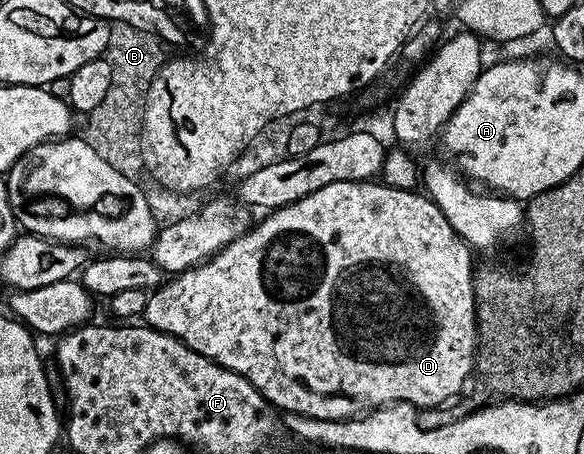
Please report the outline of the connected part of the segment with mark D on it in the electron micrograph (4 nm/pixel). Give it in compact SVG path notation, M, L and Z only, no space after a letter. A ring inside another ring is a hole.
M334 181L263 216L266 217L259 224L257 221L249 232L224 246L203 264L195 264L184 272L171 275L161 288L153 289L147 298L145 323L158 332L166 332L177 340L183 340L189 348L196 350L196 354L240 374L258 388L258 393L265 400L283 413L295 412L321 420L352 420L387 404L413 404L415 408L422 409L454 400L453 396L475 371L478 334L473 284L476 264L470 261L470 245L458 235L429 196L418 190L393 188L385 182Z

